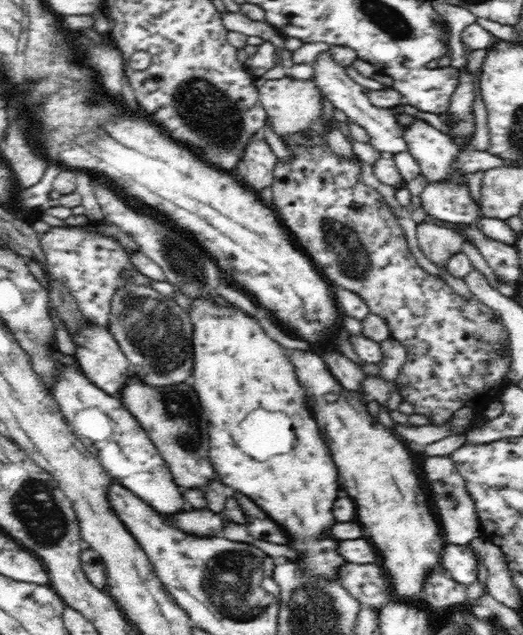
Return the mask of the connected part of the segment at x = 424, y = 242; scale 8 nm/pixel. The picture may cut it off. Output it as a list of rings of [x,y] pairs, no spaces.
[[[421,222],[416,227],[417,244],[425,257],[438,266],[462,251],[466,239],[457,231],[433,223]]]

